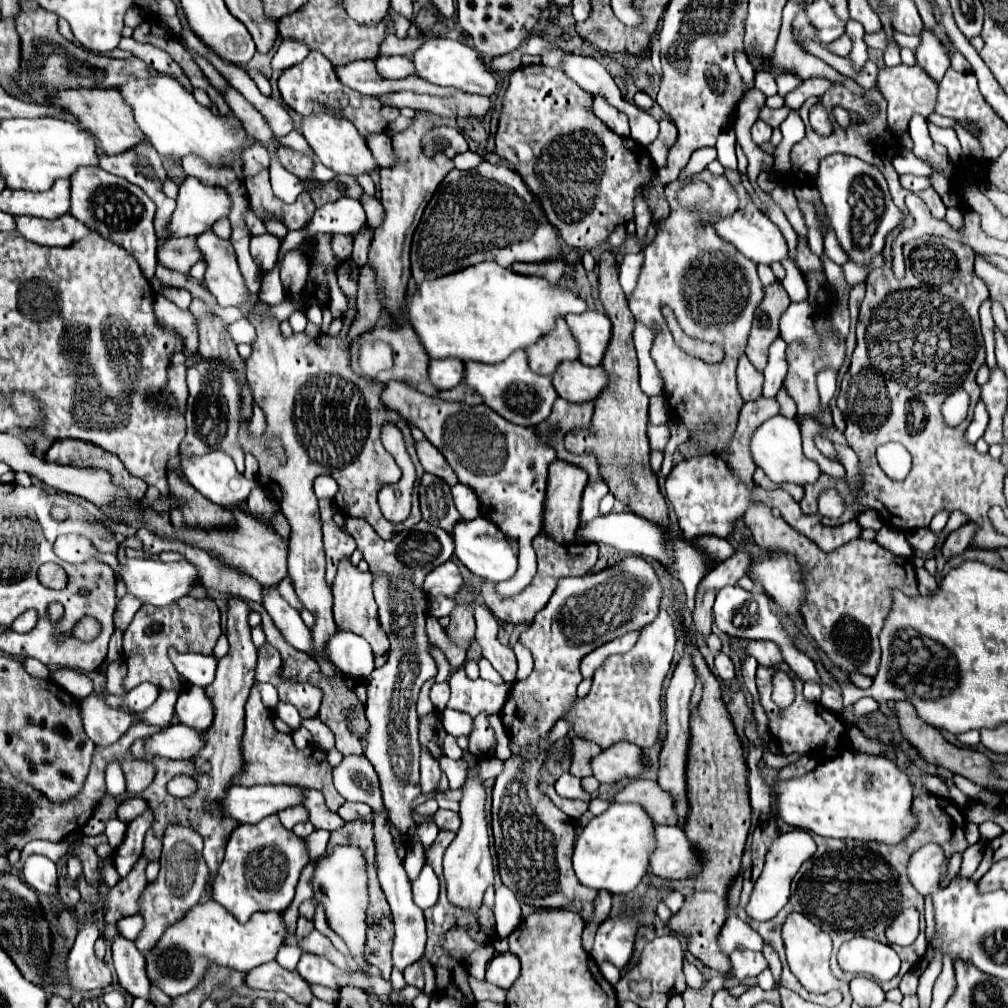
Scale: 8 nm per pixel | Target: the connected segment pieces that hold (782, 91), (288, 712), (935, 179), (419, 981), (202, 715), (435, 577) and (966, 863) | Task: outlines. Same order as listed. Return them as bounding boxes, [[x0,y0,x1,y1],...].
[[776,74,802,96],[276,702,302,730],[930,172,950,197],[404,962,424,988],[176,686,214,732],[424,560,462,598],[960,844,982,876]]

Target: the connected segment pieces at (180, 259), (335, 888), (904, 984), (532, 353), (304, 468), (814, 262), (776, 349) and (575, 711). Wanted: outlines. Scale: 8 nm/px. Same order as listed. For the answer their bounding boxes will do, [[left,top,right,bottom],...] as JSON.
[[158,236,202,276],[312,846,366,966],[900,972,918,994],[524,318,578,376],[246,298,424,654],[796,240,822,272],[762,338,788,398],[566,610,676,748]]

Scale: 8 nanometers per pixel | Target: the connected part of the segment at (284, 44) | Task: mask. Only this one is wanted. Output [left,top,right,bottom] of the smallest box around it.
[272,38,310,70]

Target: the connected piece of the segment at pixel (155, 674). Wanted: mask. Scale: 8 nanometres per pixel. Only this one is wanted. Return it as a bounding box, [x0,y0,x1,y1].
[124,596,220,690]

